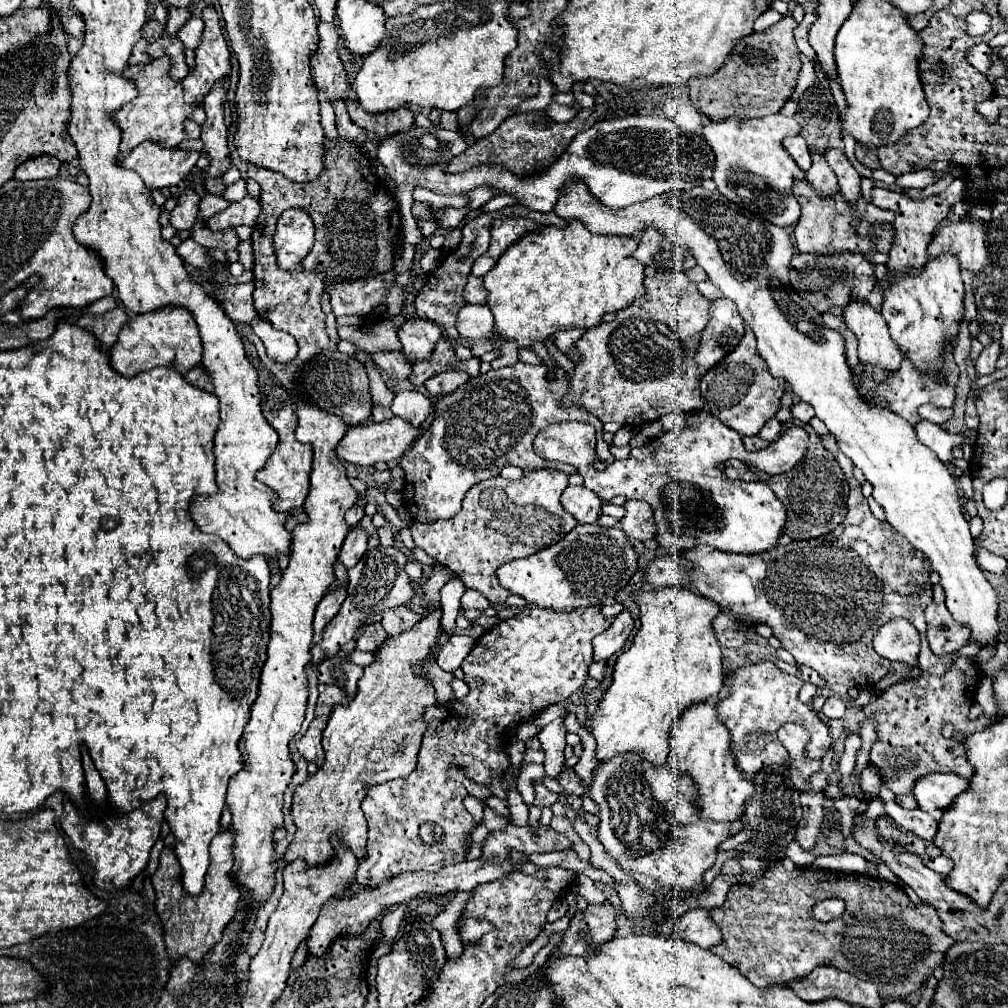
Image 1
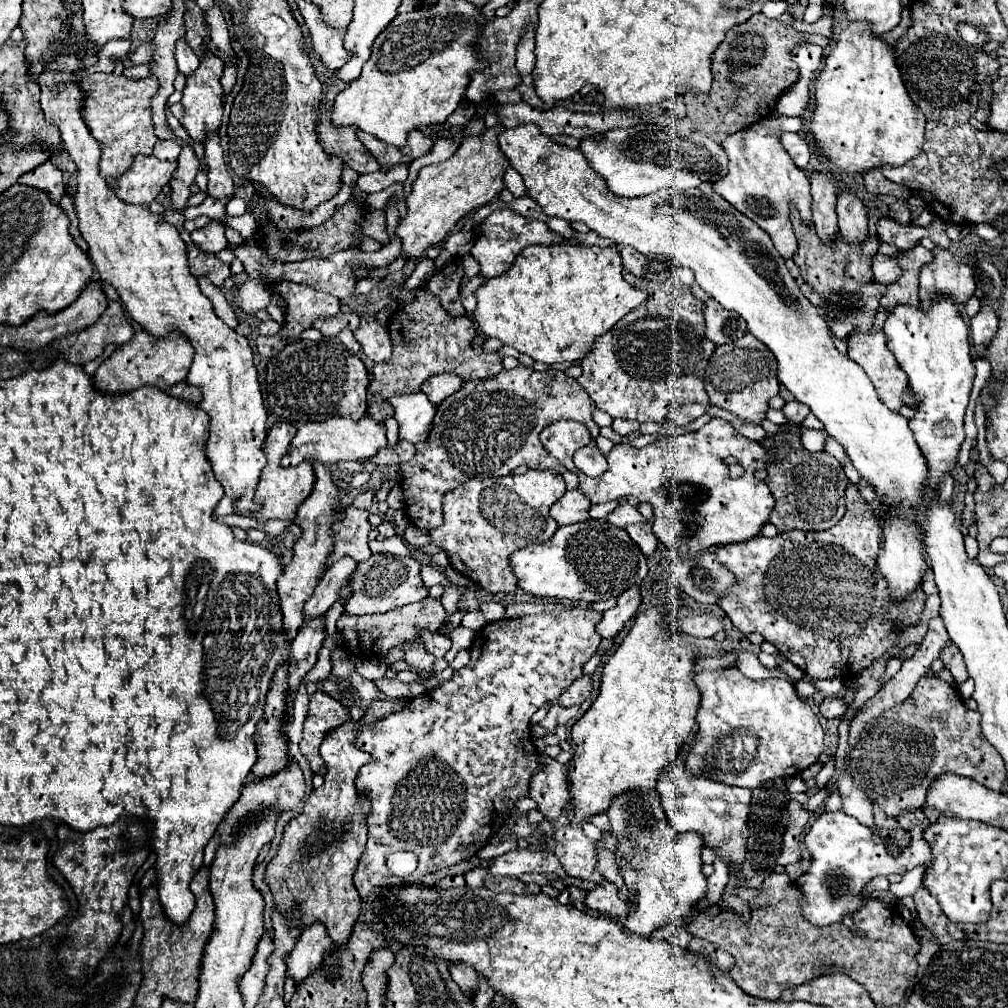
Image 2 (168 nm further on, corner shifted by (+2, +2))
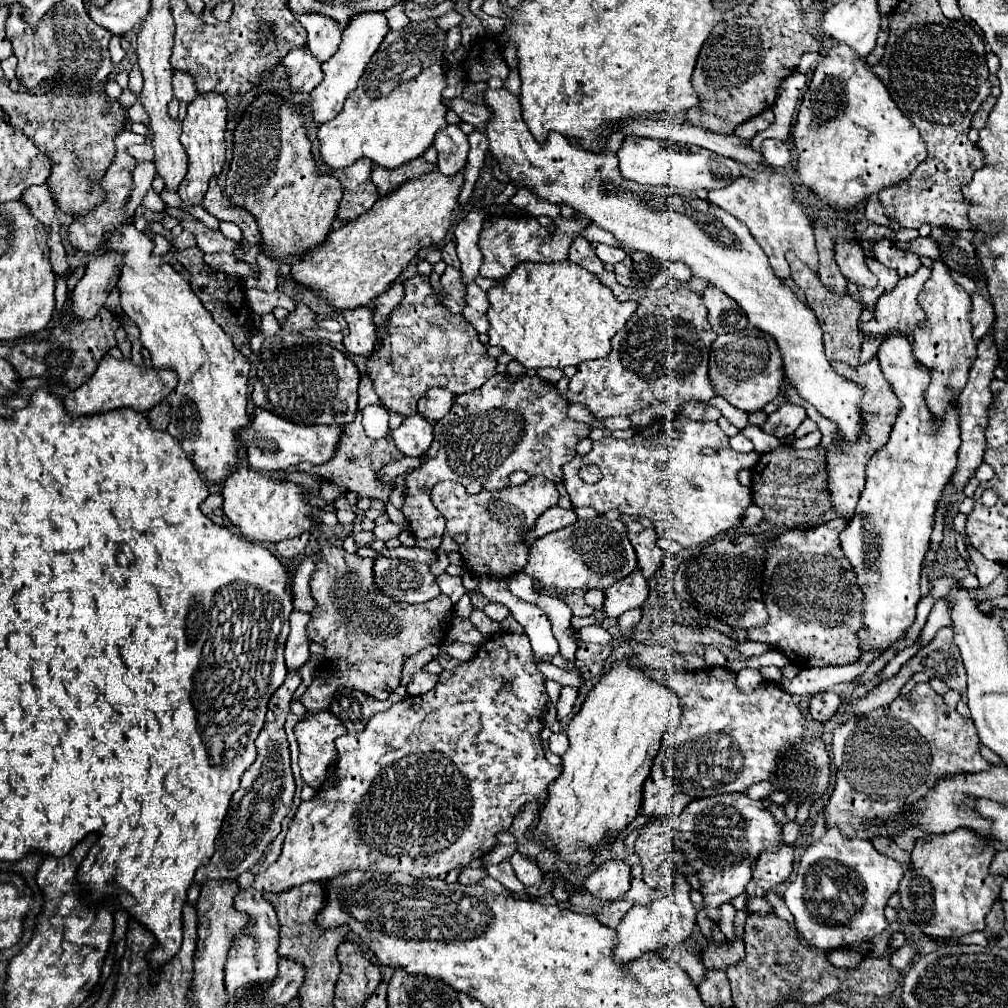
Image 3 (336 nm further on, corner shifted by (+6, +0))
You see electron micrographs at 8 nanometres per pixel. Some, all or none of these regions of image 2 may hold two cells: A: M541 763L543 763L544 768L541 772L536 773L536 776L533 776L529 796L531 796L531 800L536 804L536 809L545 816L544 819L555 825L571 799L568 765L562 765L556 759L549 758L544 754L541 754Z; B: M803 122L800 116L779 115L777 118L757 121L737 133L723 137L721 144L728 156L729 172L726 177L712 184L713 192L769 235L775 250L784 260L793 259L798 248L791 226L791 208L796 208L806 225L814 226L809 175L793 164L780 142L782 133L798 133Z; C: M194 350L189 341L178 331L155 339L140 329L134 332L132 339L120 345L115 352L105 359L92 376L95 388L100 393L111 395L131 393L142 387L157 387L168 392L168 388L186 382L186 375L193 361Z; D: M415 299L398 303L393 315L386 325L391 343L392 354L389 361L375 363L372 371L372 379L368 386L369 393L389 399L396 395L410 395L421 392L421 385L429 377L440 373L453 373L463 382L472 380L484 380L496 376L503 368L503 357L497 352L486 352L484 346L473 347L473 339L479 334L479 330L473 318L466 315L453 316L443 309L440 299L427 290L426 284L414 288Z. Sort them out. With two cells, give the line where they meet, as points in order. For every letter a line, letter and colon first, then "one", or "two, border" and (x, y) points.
A: one
B: one
C: one
D: one

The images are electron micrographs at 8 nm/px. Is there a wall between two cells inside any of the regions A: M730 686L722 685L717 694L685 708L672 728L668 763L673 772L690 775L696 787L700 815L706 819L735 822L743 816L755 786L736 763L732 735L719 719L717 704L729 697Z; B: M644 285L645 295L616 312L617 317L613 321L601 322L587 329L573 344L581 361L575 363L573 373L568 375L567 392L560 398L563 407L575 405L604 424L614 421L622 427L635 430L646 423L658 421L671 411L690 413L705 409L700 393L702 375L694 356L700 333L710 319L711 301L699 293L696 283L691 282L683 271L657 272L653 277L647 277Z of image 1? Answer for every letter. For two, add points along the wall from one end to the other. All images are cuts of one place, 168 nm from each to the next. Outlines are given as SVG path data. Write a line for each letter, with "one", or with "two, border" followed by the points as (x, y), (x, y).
A: one
B: one

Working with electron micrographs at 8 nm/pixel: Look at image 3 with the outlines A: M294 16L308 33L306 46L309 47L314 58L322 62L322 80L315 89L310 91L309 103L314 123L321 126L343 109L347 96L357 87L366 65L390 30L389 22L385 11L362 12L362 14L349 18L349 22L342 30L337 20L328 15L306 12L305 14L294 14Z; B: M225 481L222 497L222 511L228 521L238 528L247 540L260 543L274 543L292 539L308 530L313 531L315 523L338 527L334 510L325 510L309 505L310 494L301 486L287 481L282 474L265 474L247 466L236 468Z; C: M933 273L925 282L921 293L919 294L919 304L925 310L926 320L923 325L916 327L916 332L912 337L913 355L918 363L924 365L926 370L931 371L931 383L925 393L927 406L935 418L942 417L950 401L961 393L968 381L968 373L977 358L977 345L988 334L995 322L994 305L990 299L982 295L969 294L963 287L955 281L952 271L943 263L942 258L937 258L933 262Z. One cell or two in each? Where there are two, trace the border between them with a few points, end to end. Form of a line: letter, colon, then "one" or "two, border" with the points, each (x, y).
A: two, border (342, 30), (340, 42), (336, 50), (329, 58), (322, 62)
B: one
C: two, border (971, 296), (969, 321), (972, 338), (977, 342)

